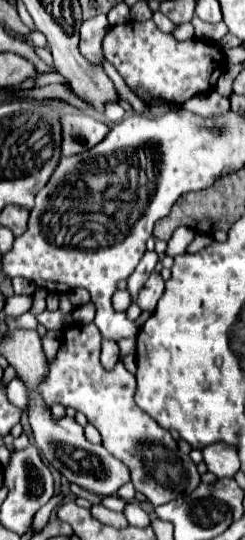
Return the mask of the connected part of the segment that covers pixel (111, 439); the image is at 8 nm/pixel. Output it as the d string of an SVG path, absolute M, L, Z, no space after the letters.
M89 323L89 325L73 325L61 339L61 347L57 353L57 359L49 363L49 375L47 379L39 385L39 391L45 399L45 403L51 407L53 403L63 403L65 407L75 407L77 411L85 413L89 423L101 433L103 437L103 447L115 455L115 459L119 459L121 463L127 465L127 469L131 471L131 481L135 485L137 491L141 491L151 505L163 505L171 499L183 497L183 495L191 495L191 491L195 491L195 487L199 485L199 473L195 463L191 461L189 455L181 453L177 447L177 441L169 435L167 429L159 427L159 423L155 423L155 419L151 419L147 413L143 413L137 403L135 403L135 375L129 373L125 367L115 365L113 371L103 371L101 363L99 363L99 355L101 355L101 335L99 329Z

